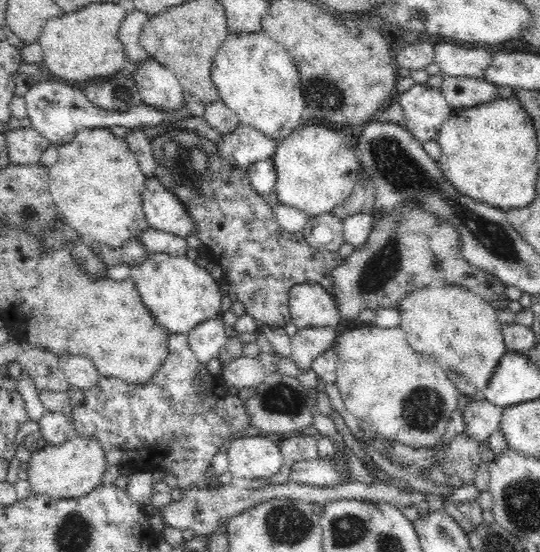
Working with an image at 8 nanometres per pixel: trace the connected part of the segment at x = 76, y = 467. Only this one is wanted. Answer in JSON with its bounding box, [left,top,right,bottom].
[27,434,106,499]

